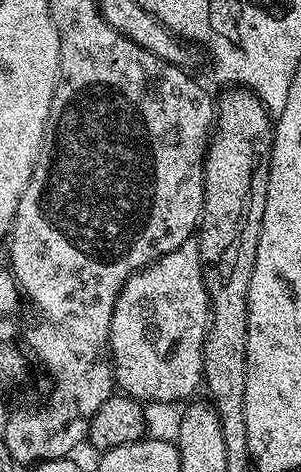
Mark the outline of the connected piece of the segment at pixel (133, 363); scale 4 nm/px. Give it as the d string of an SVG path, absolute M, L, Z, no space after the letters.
M186 243L129 277L109 332L115 385L138 403L181 403L203 385L209 296L201 273L201 247Z

